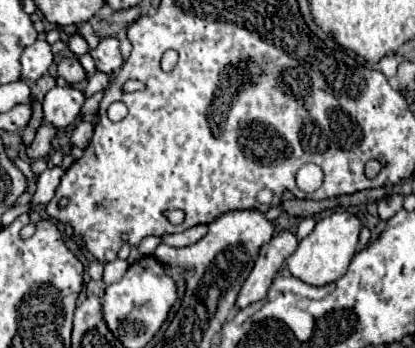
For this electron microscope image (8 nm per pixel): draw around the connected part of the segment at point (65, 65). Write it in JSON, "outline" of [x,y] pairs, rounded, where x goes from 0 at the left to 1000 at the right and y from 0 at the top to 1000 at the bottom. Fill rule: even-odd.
{"outline":[[[169,164],[169,170],[149,170],[140,181],[140,216],[159,227],[159,239],[169,244],[183,244],[183,239],[198,239],[212,216],[202,204],[202,193],[193,187],[193,175],[183,164]]]}

